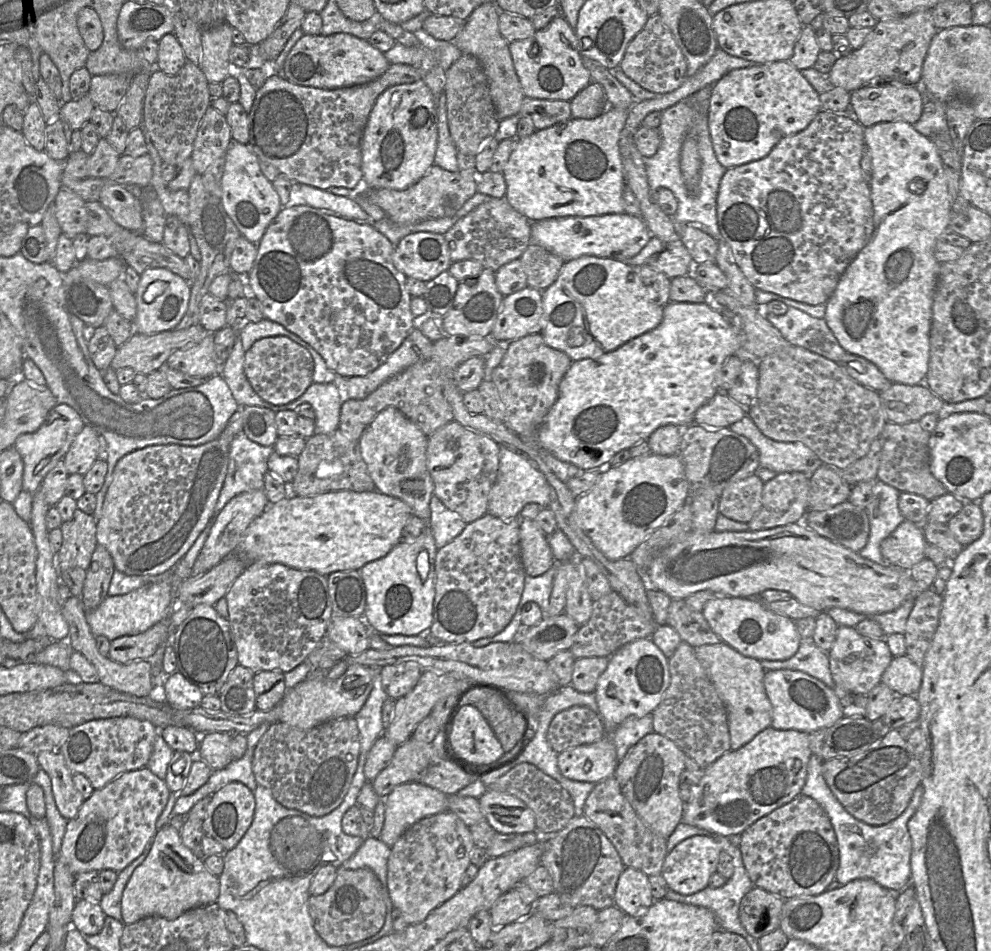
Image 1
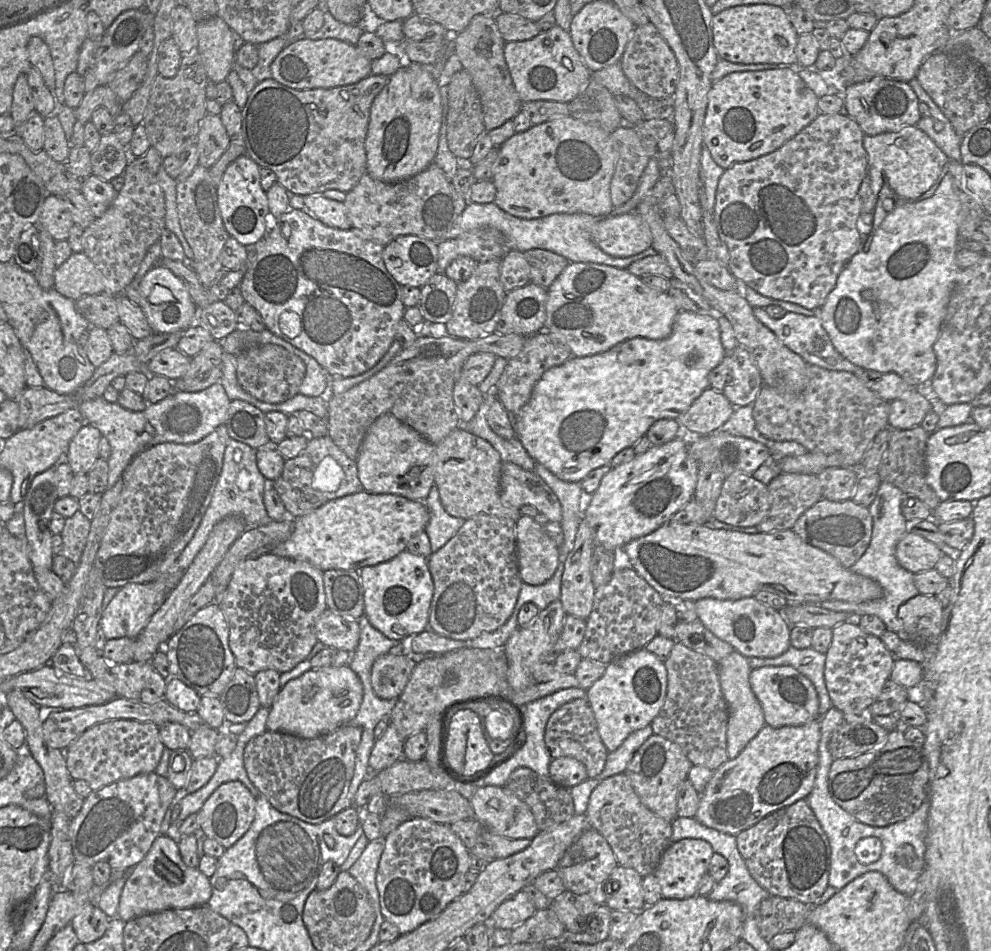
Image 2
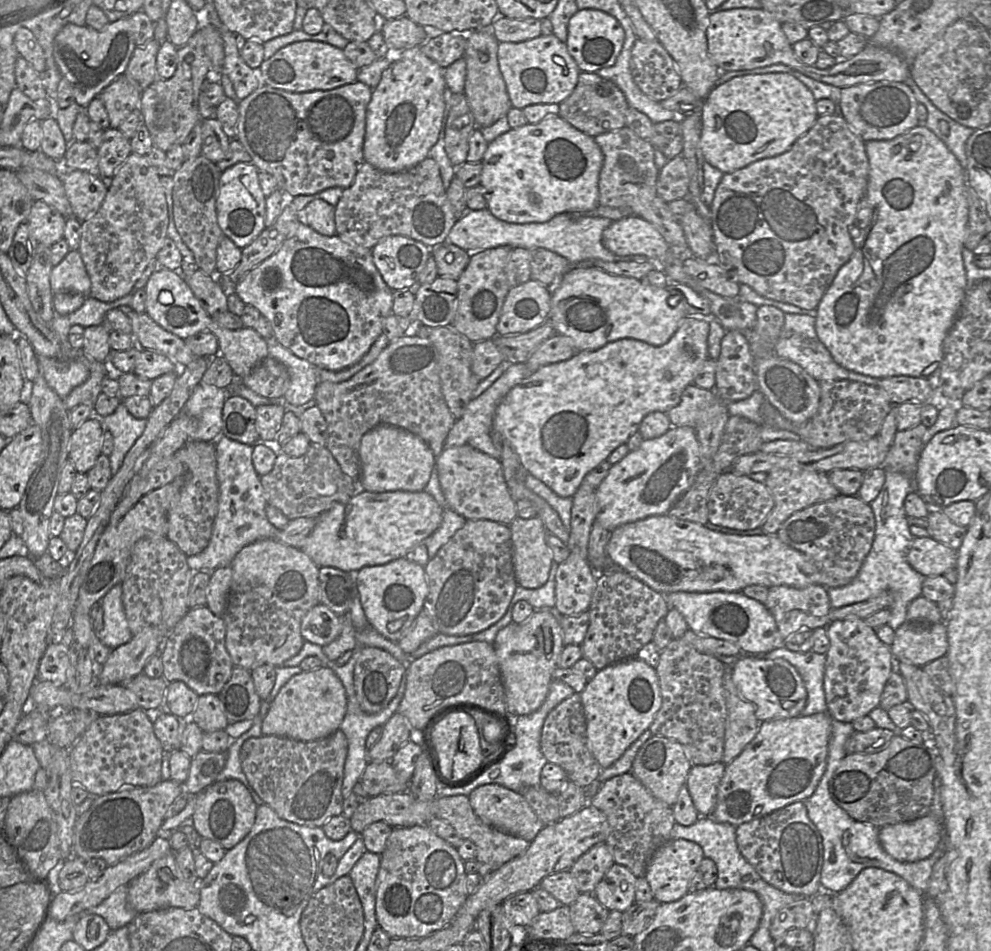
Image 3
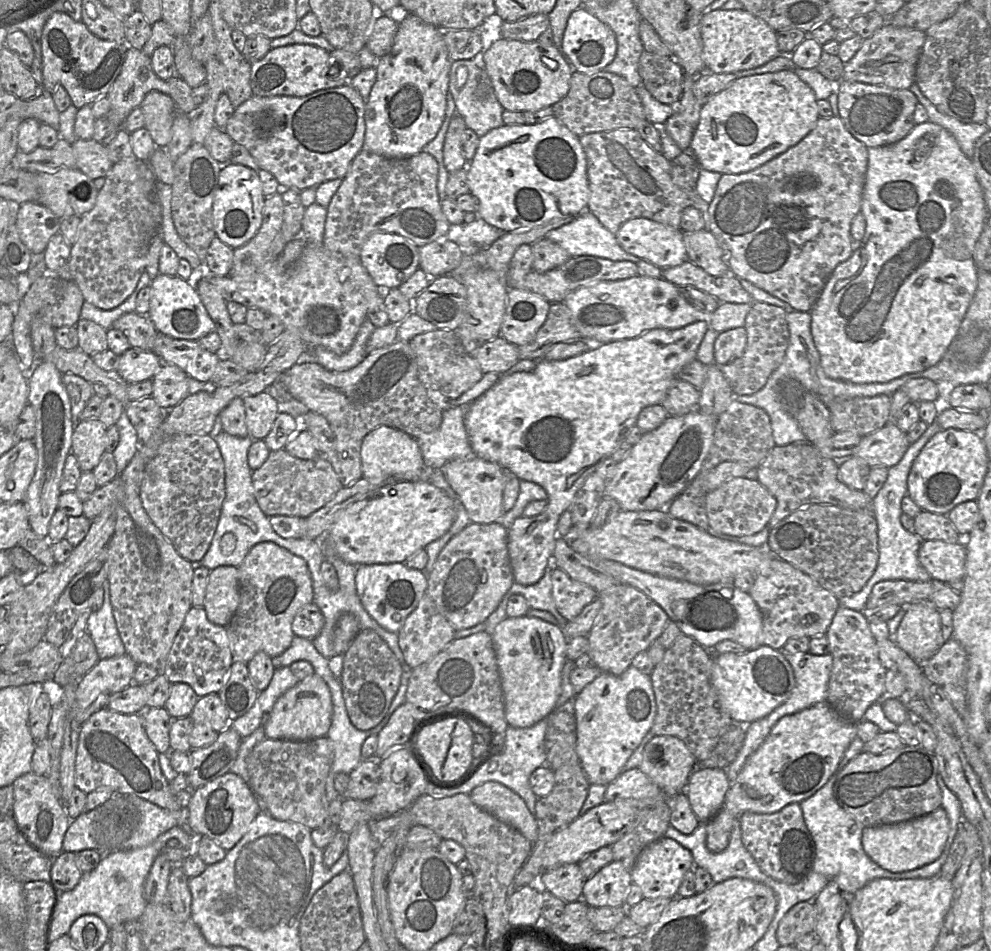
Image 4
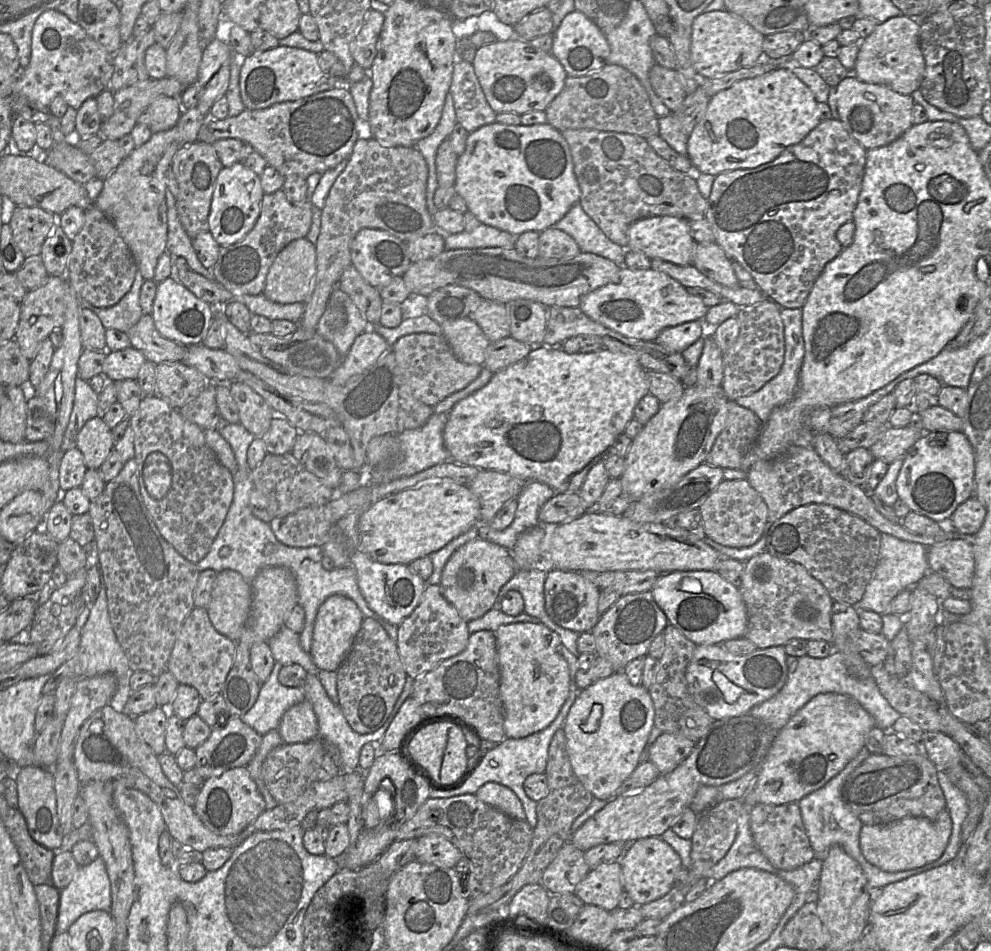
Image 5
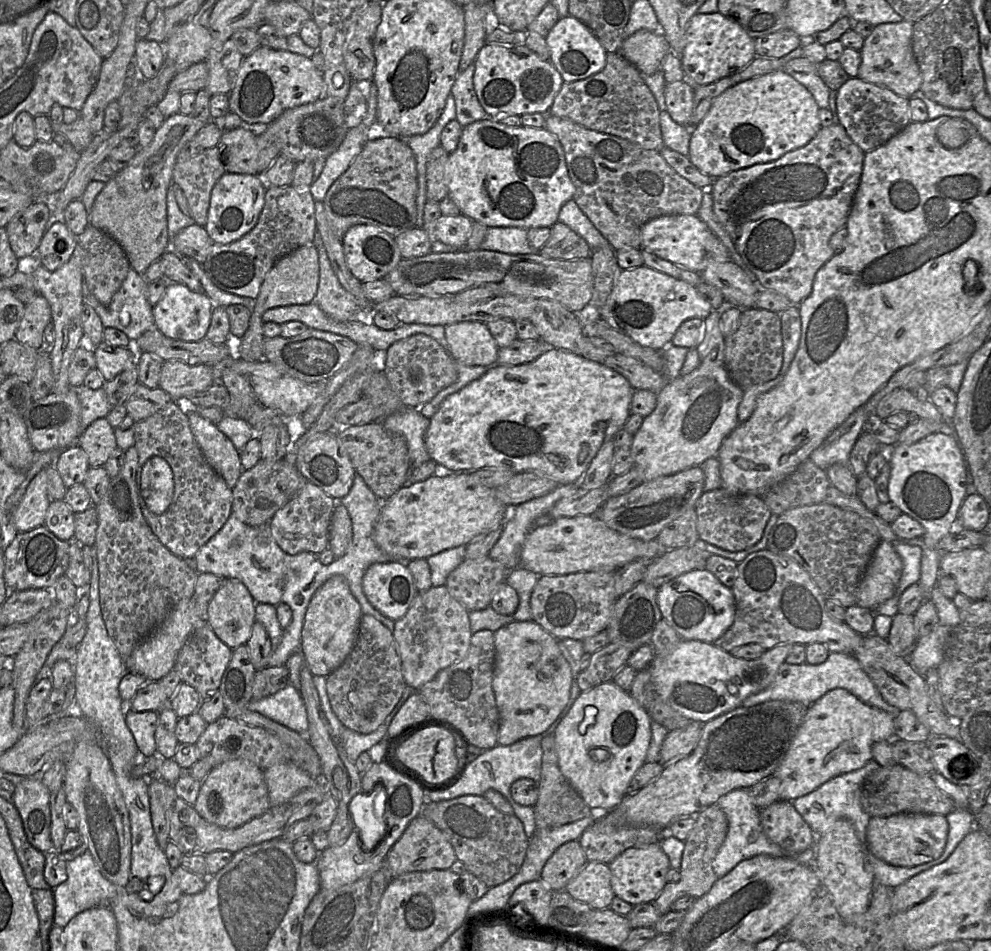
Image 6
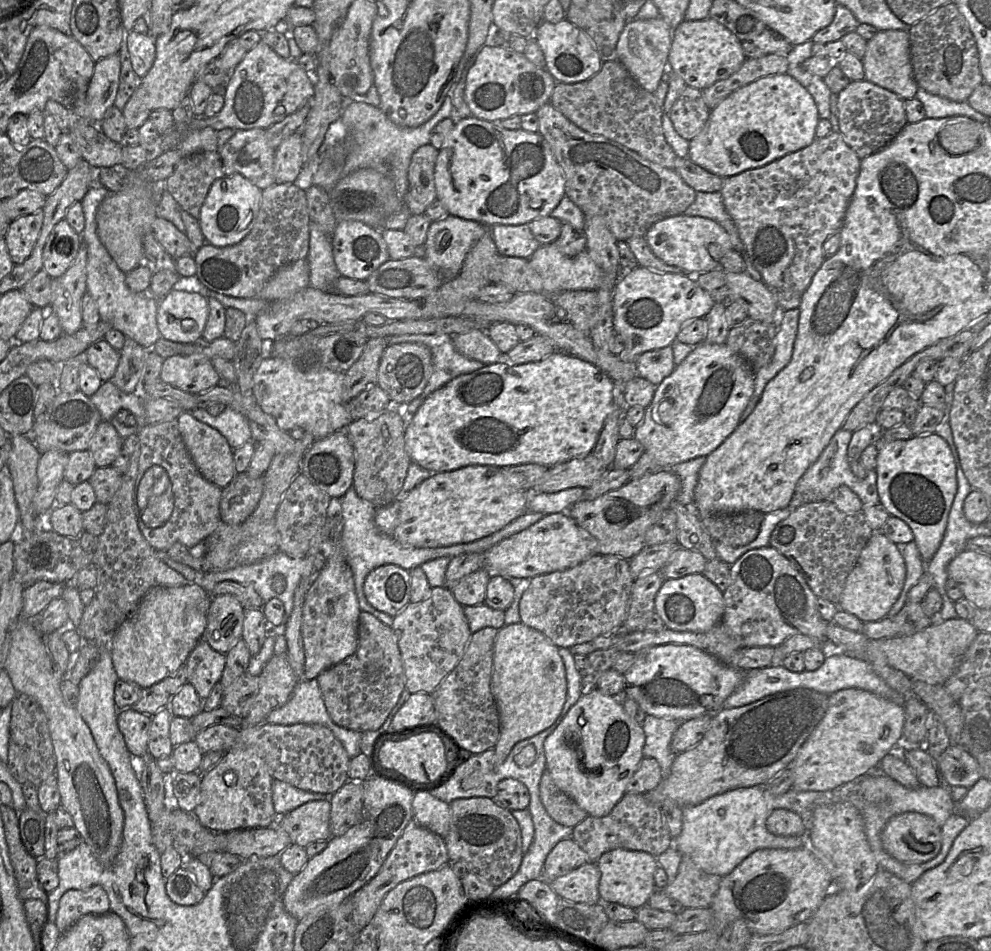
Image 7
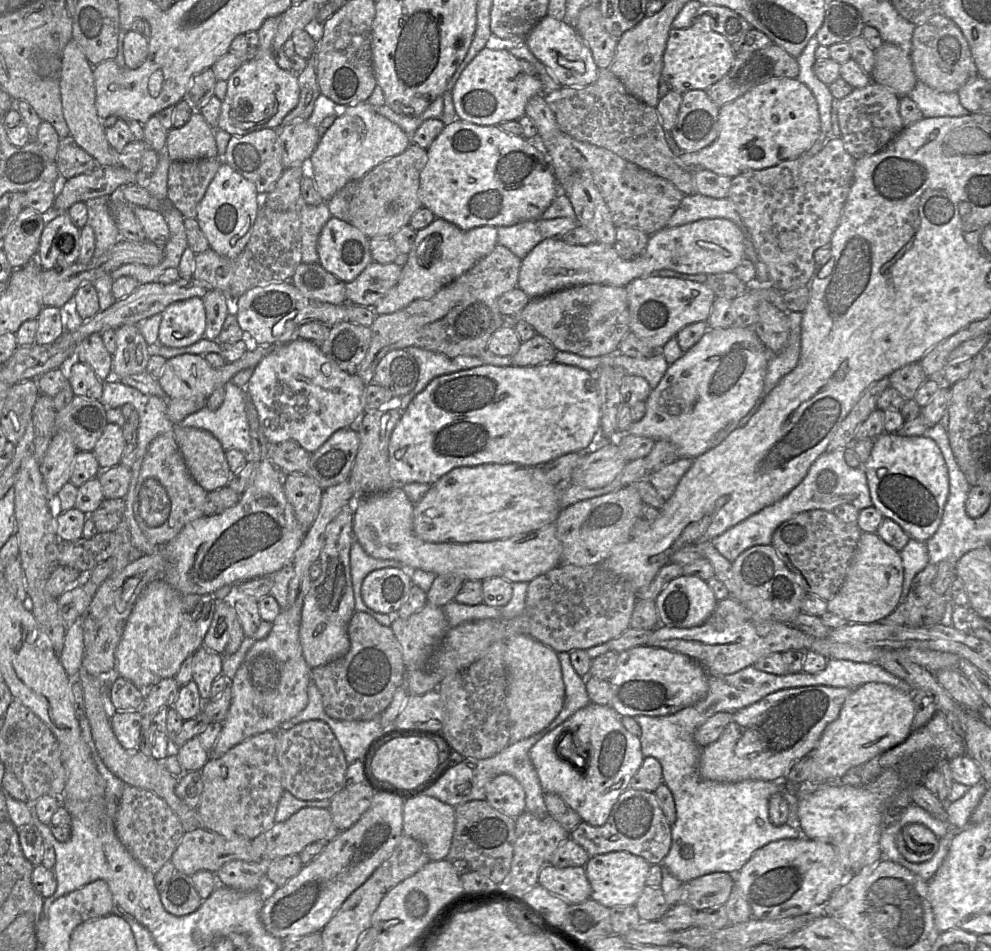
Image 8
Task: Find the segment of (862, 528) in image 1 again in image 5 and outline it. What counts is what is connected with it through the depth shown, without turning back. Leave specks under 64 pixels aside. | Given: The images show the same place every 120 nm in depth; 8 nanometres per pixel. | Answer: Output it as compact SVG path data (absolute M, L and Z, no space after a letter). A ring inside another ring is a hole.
M808 504L795 508L773 522L767 536L771 555L799 563L828 591L834 602L856 605L863 597L879 561L881 533L863 519L826 504Z

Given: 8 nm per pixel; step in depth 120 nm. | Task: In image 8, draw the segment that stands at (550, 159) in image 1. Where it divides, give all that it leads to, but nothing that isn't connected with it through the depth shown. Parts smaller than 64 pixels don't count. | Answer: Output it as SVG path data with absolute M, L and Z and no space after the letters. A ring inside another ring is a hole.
M460 119L446 125L429 146L427 149L427 161L420 175L419 197L423 207L430 209L436 218L447 220L463 230L470 230L479 226L511 226L527 220L537 220L541 218L558 193L558 182L556 181L547 154L542 152L542 145L538 138L534 142L534 140L528 140L522 135L511 135L500 129L497 125L484 126Z

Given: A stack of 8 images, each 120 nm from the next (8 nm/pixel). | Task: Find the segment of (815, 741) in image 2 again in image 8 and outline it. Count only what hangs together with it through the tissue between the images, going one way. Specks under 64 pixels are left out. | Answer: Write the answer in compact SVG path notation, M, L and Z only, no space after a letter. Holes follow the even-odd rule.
M866 683L846 698L839 716L824 729L811 757L810 780L805 782L838 782L852 767L880 756L902 743L912 731L914 704L912 694L884 683Z

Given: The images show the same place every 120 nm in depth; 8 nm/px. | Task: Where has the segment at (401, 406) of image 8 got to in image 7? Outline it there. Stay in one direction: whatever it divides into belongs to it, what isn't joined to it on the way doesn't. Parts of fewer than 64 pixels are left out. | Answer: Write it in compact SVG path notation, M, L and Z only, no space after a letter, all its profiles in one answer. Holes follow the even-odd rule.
M403 334L391 336L387 339L388 345L423 344L430 349L432 354L433 371L423 393L406 405L411 416L431 393L443 387L452 379L479 370L485 365L458 352L454 346L453 337L448 334Z

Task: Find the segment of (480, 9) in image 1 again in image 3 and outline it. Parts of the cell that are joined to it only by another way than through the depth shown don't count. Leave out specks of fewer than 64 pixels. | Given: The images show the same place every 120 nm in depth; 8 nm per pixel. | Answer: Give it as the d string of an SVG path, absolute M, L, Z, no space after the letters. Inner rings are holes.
M477 29L466 35L464 52L466 81L464 94L474 115L477 128L493 125L501 117L507 116L507 113L512 108L507 87L498 64L498 45L499 41L494 33Z

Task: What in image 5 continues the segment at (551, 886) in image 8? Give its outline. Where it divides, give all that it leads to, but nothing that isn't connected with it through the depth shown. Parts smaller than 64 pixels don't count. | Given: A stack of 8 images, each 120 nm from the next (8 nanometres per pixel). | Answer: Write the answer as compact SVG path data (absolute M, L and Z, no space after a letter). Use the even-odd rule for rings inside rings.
M620 861L601 863L590 869L574 890L574 894L584 905L594 905L608 912L618 908L622 892Z

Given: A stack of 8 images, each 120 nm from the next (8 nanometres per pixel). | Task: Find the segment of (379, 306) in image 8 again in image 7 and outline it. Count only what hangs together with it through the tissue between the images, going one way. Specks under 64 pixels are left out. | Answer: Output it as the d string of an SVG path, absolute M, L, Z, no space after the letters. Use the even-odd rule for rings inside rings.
M447 215L431 222L424 247L424 257L437 268L444 281L450 281L461 271L465 258L475 243L489 230L477 221Z

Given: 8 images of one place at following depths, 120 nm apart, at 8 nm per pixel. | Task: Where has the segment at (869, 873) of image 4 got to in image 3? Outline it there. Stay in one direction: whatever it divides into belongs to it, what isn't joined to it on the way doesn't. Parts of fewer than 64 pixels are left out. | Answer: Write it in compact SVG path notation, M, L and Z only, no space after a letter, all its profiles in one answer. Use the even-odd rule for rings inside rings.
M837 720L832 721L824 774L813 794L804 800L808 817L819 830L823 842L823 864L820 875L821 888L823 891L830 894L838 894L843 891L862 870L866 868L880 868L900 876L915 890L925 894L933 866L947 851L947 834L944 829L940 778L936 776L934 779L934 796L931 811L928 813L935 817L942 826L942 837L938 847L928 858L917 862L905 863L895 860L885 852L879 842L878 835L881 827L854 820L833 801L829 793L829 781L840 761L846 756L845 743L854 731L852 723Z

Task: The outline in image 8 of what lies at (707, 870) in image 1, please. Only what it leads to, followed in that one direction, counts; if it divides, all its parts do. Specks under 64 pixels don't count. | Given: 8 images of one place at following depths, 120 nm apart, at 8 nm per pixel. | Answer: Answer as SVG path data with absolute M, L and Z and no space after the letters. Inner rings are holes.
M625 851L609 852L590 856L584 866L591 887L590 899L612 908L614 906L634 906L644 889L651 864L644 858Z

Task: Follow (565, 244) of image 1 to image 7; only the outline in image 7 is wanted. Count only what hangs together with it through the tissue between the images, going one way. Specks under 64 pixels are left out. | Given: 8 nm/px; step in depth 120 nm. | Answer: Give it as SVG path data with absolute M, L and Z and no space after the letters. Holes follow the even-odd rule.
M684 213L655 222L644 237L653 254L660 260L690 273L704 273L720 268L721 259L733 249L730 235L719 223Z

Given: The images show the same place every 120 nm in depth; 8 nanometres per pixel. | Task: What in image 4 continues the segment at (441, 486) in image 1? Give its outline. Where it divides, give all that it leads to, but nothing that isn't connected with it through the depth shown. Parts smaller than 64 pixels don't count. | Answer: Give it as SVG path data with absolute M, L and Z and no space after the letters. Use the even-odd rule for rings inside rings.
M478 457L455 459L441 467L442 473L465 507L470 521L478 524L498 522L503 511L506 471L497 463Z

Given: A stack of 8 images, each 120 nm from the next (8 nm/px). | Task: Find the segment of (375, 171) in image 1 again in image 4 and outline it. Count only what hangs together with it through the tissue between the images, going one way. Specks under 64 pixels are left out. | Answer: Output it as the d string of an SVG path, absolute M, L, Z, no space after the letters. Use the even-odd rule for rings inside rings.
M411 13L399 22L390 51L377 59L376 80L365 104L363 149L393 158L423 151L444 121L451 63L441 29Z

